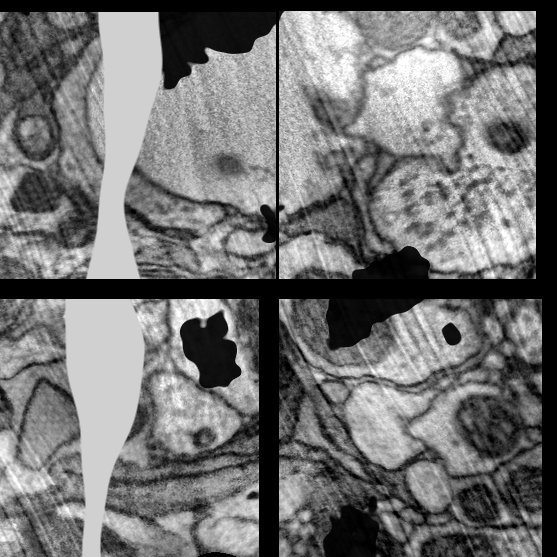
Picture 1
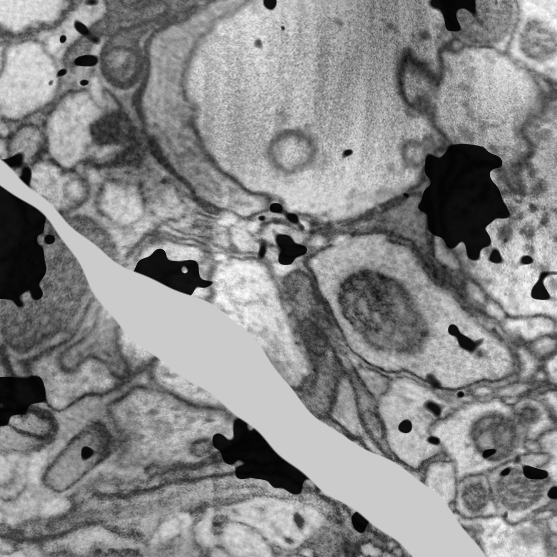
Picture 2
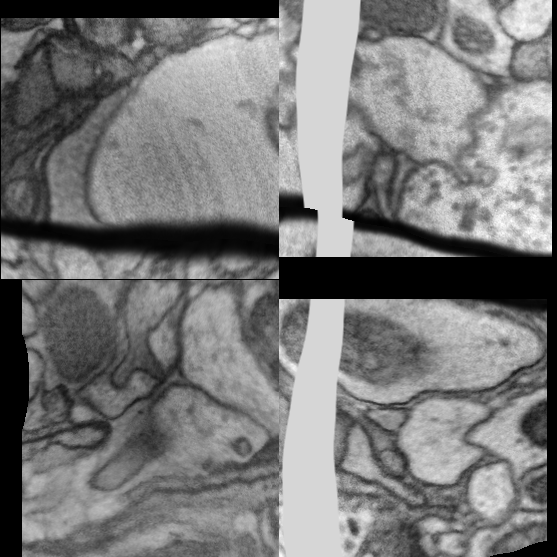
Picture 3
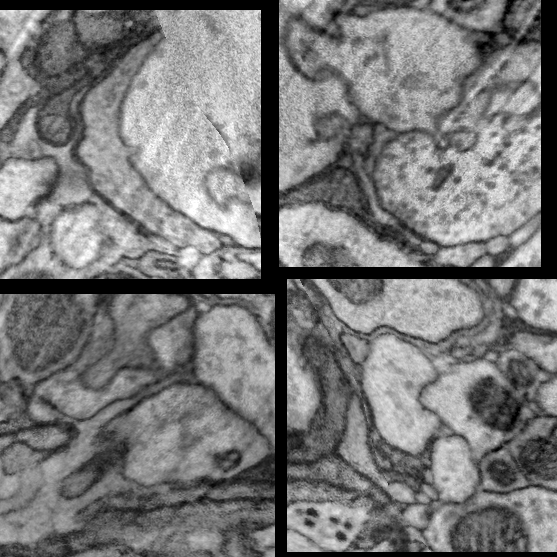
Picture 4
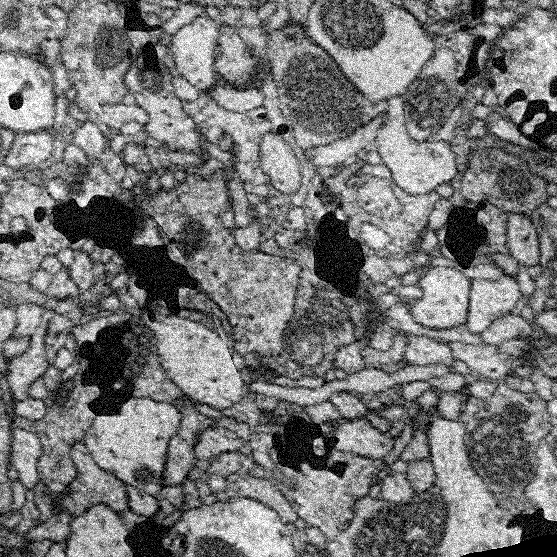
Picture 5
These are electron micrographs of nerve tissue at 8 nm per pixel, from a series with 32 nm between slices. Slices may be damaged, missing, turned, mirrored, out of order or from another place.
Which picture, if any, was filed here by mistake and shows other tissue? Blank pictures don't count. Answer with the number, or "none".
5

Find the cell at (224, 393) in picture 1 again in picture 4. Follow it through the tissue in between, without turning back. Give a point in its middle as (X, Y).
(233, 350)

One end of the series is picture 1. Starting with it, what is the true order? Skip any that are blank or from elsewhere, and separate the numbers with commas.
1, 2, 3, 4

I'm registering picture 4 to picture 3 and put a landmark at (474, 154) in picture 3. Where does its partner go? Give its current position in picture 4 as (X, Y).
(457, 119)

